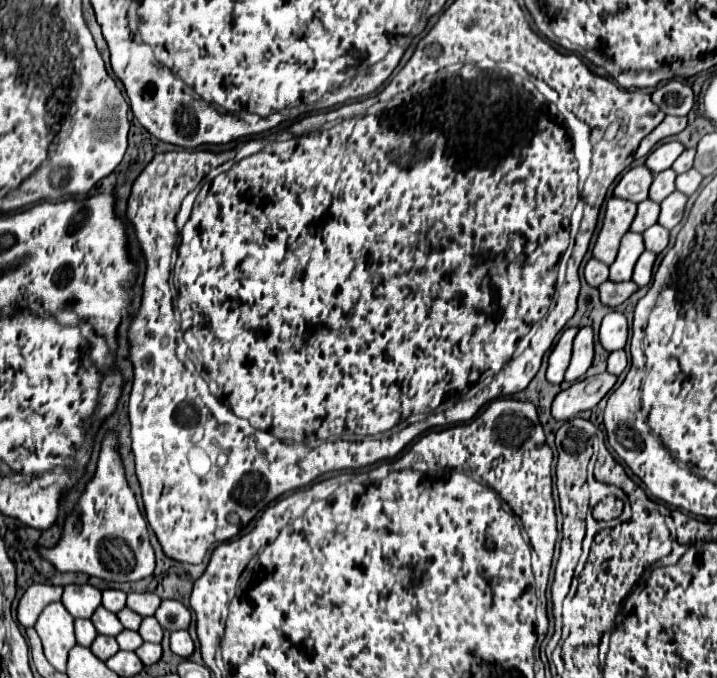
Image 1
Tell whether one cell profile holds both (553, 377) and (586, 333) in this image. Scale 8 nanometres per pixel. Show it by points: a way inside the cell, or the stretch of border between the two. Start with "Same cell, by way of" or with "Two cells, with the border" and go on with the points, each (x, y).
Two cells, with the border (564, 380), (565, 372), (567, 371), (567, 368), (569, 367), (571, 361), (572, 345), (575, 336), (577, 335), (578, 329)

